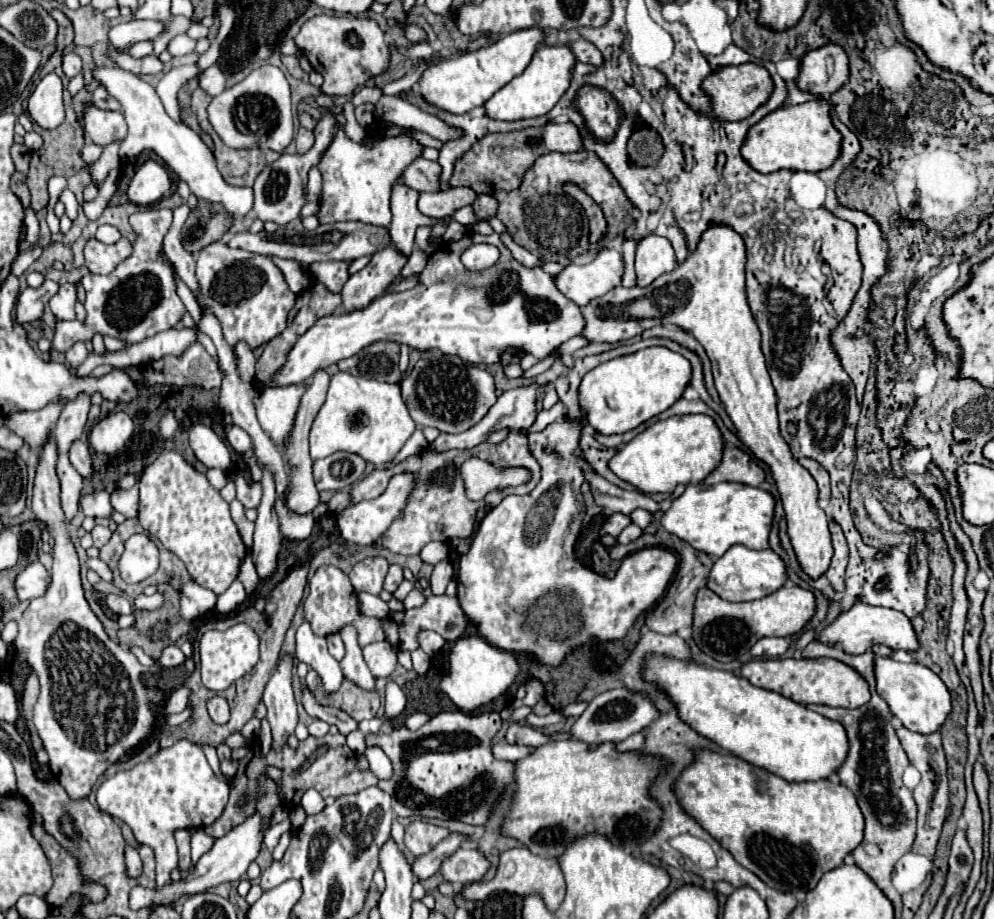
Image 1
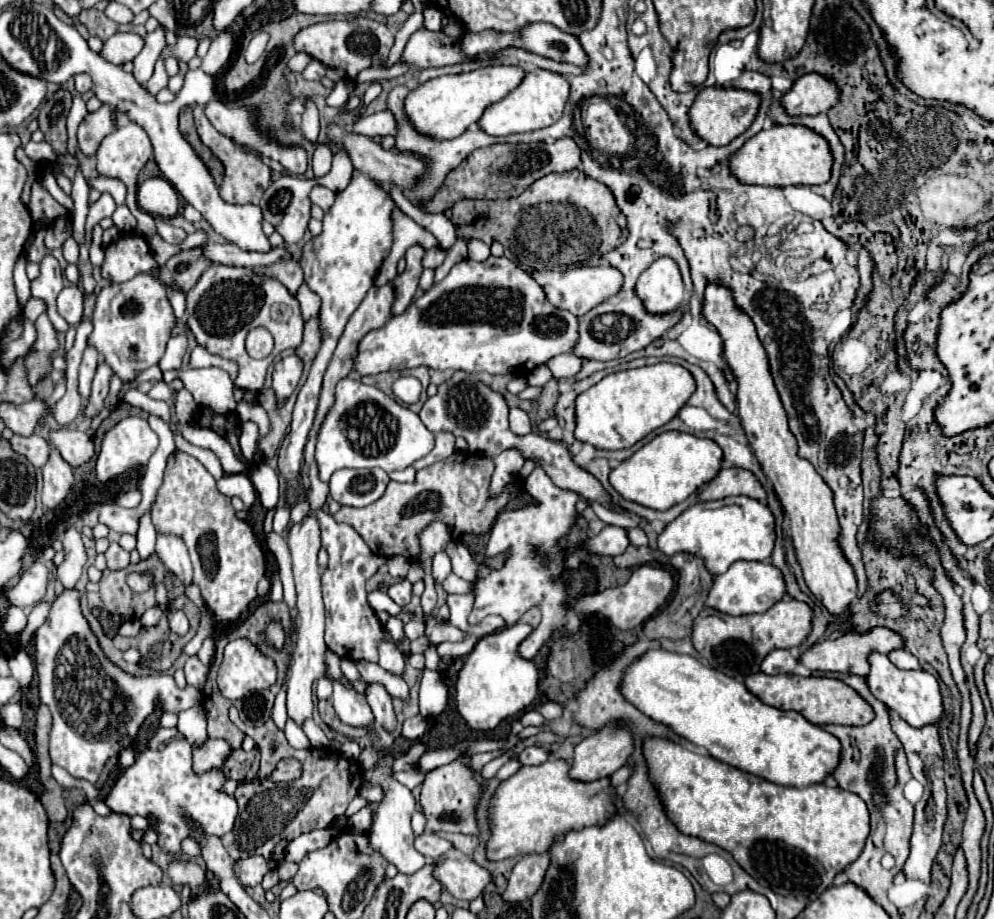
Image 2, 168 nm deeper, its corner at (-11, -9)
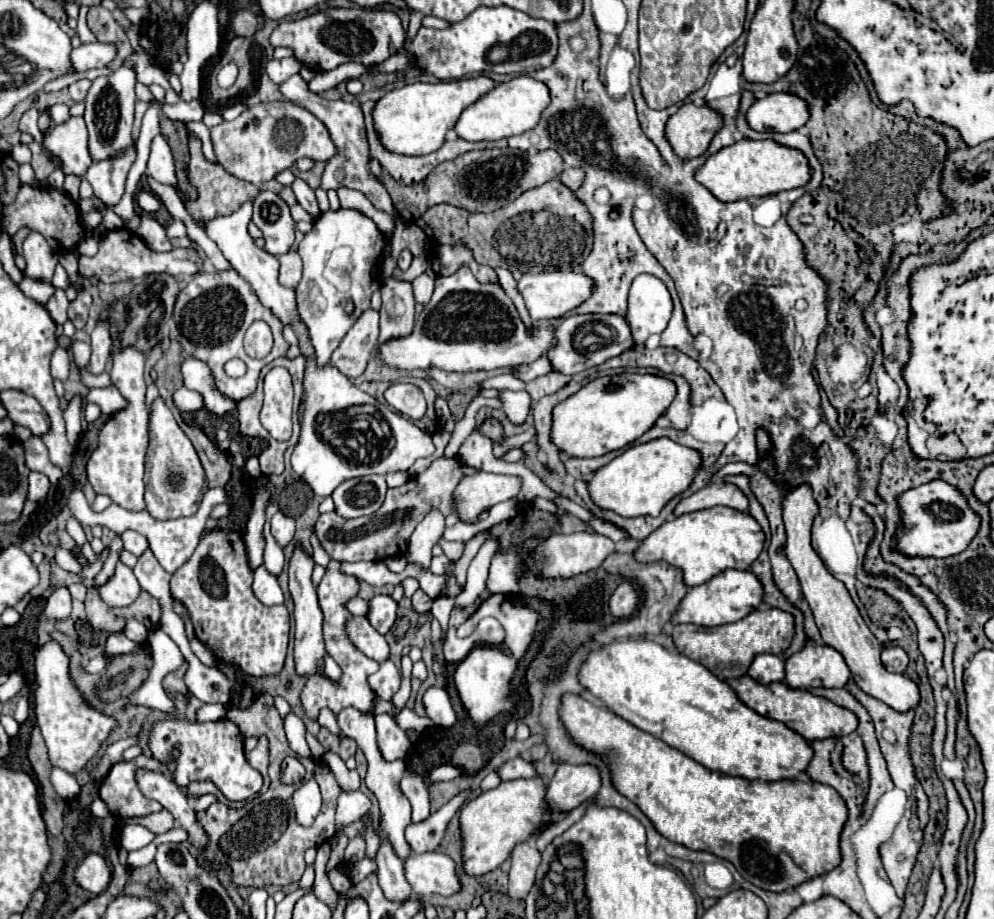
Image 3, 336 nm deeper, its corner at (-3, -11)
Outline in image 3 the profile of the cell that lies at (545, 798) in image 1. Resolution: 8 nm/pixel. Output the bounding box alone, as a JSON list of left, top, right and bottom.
[461,776,567,876]

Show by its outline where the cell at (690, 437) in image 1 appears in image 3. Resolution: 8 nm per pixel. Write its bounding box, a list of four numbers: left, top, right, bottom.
[589,438,701,516]

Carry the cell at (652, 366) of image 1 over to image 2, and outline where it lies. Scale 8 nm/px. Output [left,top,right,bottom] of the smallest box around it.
[575,364,695,450]

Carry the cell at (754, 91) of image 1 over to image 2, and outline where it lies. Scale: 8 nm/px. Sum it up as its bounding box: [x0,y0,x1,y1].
[689,86,759,146]

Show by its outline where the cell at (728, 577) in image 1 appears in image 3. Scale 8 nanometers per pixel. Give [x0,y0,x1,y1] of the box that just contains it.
[673,570,763,626]

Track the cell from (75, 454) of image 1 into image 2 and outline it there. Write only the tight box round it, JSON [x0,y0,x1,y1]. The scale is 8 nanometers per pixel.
[49,426,95,468]

